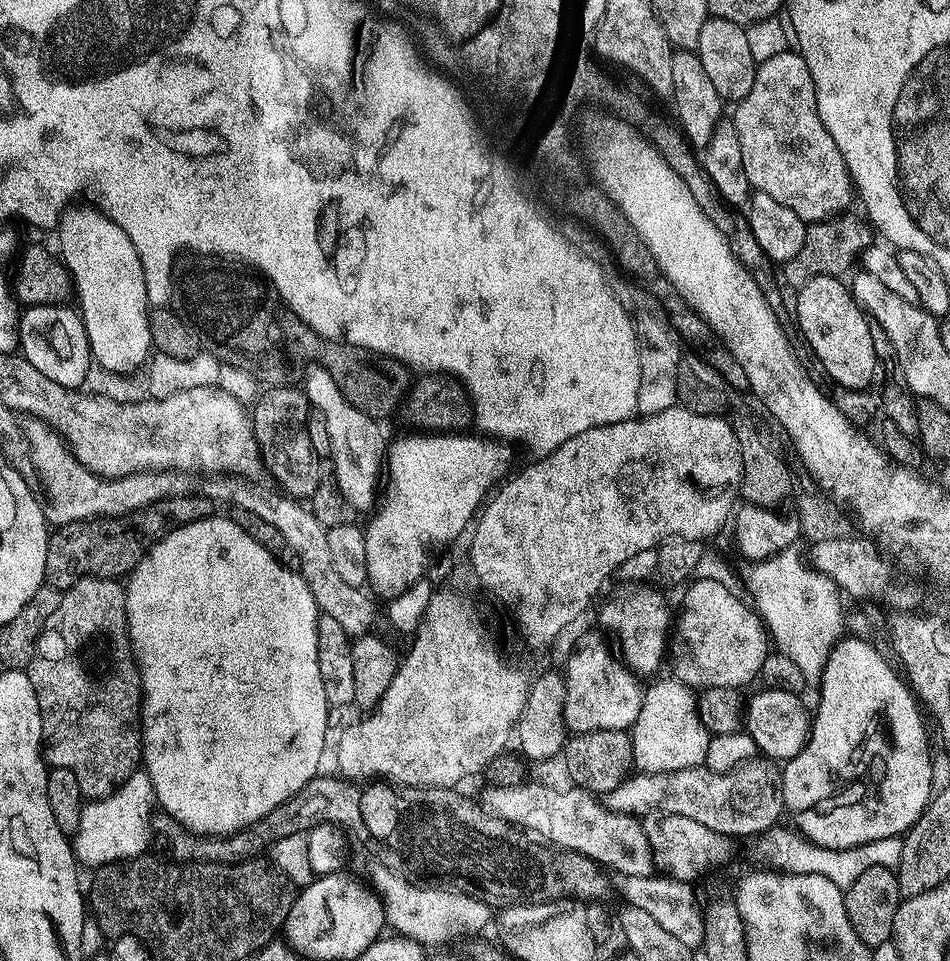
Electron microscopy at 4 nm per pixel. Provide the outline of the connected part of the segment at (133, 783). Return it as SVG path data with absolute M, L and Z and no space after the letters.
M137 770L122 782L108 796L101 800L88 800L82 810L82 816L78 818L78 826L75 832L71 833L70 843L72 852L76 856L77 865L88 867L88 870L95 870L104 864L116 864L119 860L132 860L136 856L143 856L149 851L148 839L152 836L152 828L148 825L148 819L152 816L154 809L154 793L148 773Z

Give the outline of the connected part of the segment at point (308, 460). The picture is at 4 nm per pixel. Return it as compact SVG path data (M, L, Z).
M272 386L267 389L264 400L257 399L250 415L256 430L256 441L266 450L265 467L274 472L275 478L284 486L283 491L292 498L311 498L322 479L321 457L311 445L308 418L310 403L307 396L296 386Z

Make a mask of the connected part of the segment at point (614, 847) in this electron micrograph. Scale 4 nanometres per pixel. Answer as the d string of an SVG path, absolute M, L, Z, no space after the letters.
M525 782L507 789L506 796L508 801L502 809L504 819L535 834L541 841L582 854L607 869L613 868L616 874L653 875L654 851L648 840L648 828L640 825L643 823L635 816L611 812L593 793L577 787L569 793L559 793L539 782Z

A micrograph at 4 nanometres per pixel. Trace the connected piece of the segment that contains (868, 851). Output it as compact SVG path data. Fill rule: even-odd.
M777 826L769 828L761 839L762 852L768 858L771 867L778 872L793 872L794 874L822 874L822 878L830 878L834 886L849 888L854 881L870 870L870 866L886 866L895 870L902 858L903 839L898 836L882 838L878 842L870 842L853 848L823 848L813 844L807 836L800 835L799 831L791 827ZM792 831L792 832L791 832Z

